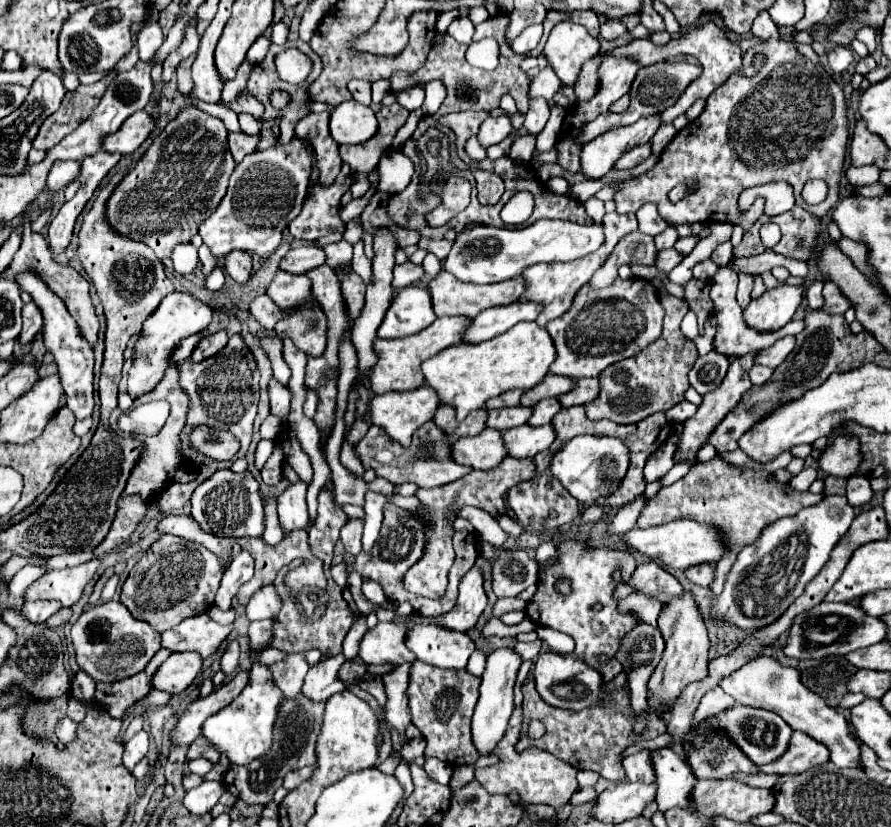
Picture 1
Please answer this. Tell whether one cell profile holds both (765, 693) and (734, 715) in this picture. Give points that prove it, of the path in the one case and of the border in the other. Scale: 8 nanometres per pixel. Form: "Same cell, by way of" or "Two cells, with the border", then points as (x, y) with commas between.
Two cells, with the border (736, 703), (775, 712), (794, 731)

